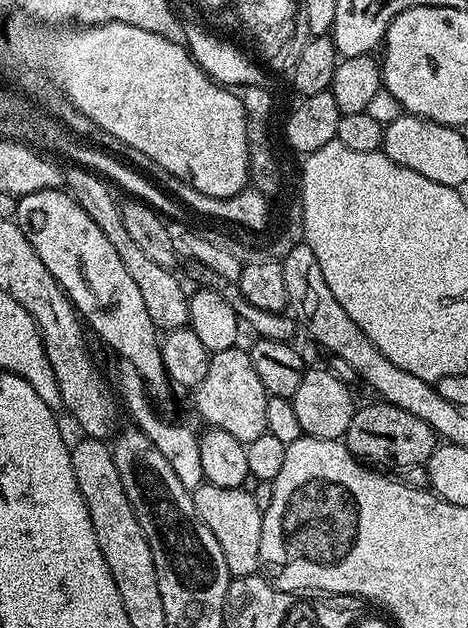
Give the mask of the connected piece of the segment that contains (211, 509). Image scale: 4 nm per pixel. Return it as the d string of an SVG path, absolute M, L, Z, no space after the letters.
M200 481L197 487L191 488L194 509L214 533L214 541L222 545L222 553L226 557L226 569L229 576L241 579L247 575L254 575L260 571L260 550L262 549L262 521L264 512L262 503L255 499L244 487L222 489L222 485L214 485L207 481Z

